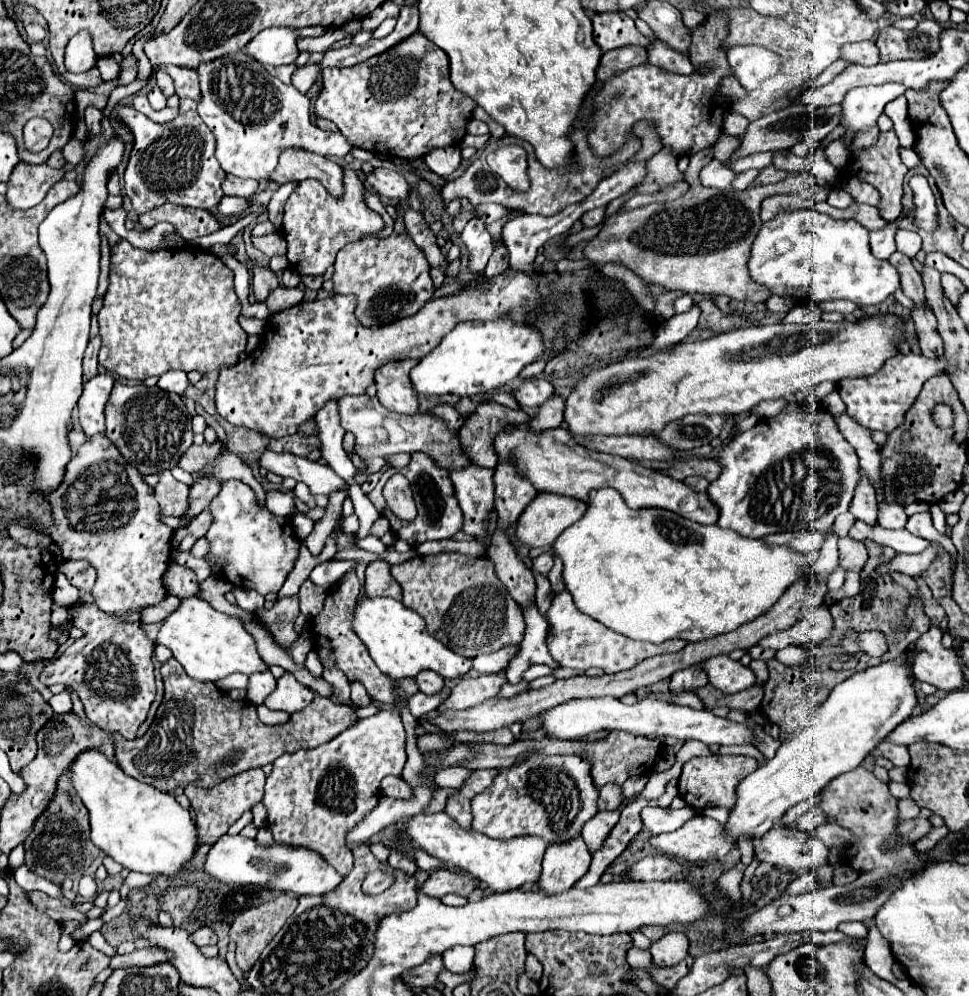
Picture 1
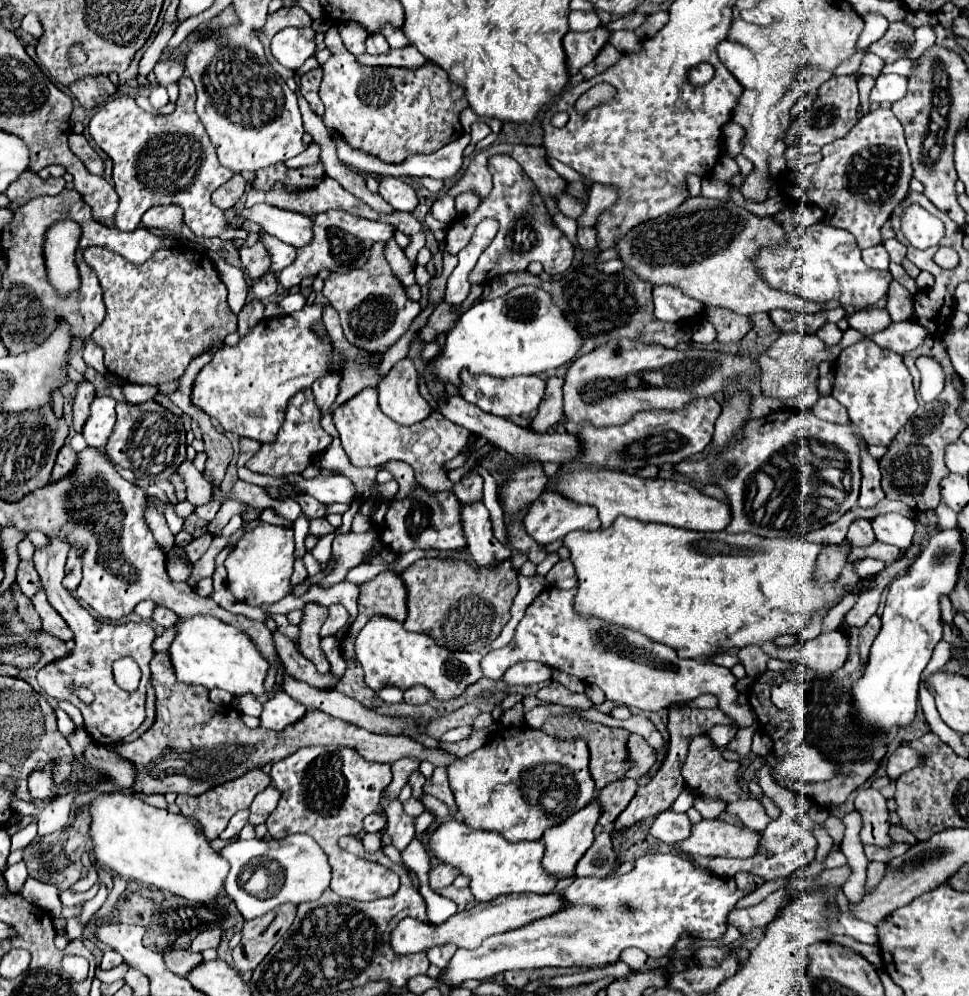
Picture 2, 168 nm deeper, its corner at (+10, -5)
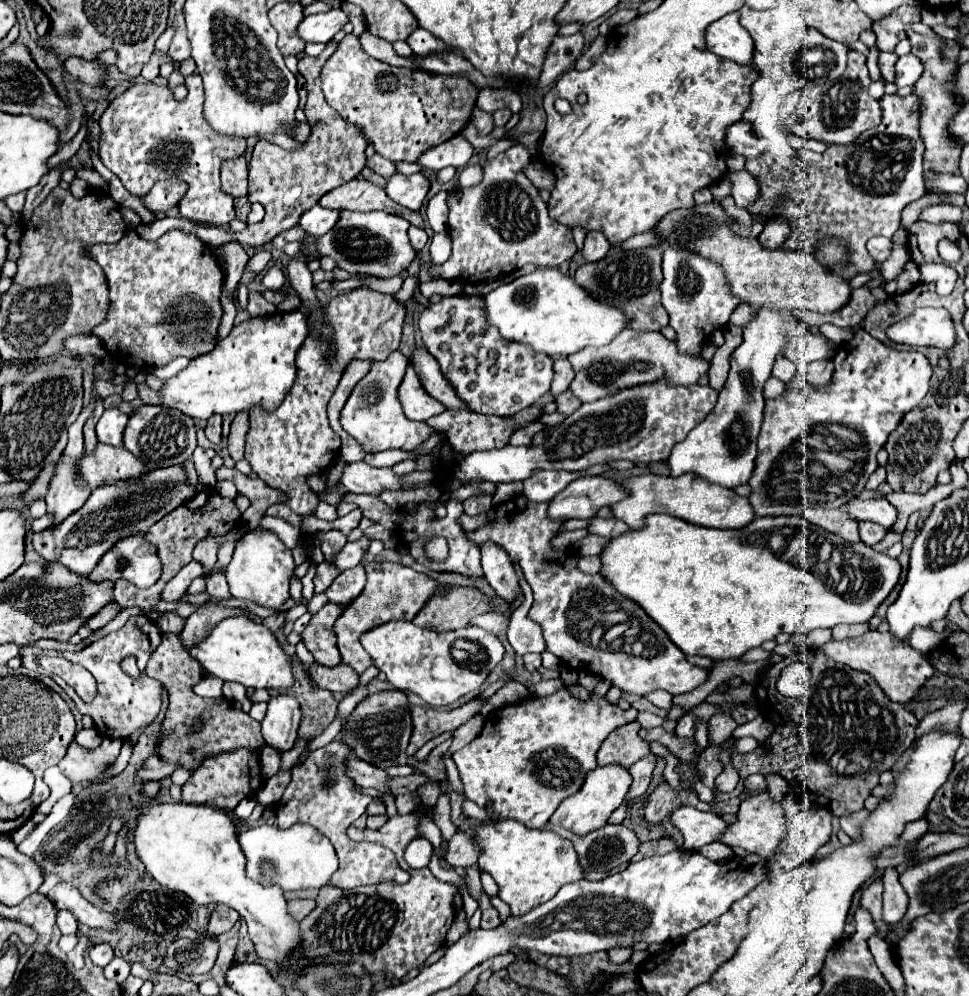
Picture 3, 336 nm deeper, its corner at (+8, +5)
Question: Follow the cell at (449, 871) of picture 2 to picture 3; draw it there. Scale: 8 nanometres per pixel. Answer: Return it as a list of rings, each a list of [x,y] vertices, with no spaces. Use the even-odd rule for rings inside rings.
[[[459,832],[451,838],[449,846],[447,846],[447,854],[445,854],[445,862],[451,866],[451,868],[457,868],[457,866],[473,866],[477,862],[477,848],[473,846],[473,842],[469,840],[469,836],[465,832]]]

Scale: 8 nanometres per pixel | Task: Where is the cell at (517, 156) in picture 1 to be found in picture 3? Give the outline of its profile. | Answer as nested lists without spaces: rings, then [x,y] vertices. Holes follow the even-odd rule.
[[[509,148],[495,156],[491,162],[481,160],[481,166],[485,170],[483,182],[473,188],[457,188],[449,194],[449,236],[453,240],[453,252],[447,262],[433,266],[431,274],[445,280],[463,280],[463,282],[479,282],[497,278],[503,274],[511,274],[513,270],[535,264],[535,266],[559,266],[567,262],[575,252],[577,246],[573,242],[571,228],[561,222],[553,220],[549,216],[547,204],[539,196],[539,190],[535,184],[525,176],[523,168],[531,162],[531,156],[525,148]]]

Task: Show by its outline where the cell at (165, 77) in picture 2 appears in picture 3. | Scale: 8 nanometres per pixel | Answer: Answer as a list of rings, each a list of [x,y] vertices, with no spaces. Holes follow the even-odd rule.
[[[183,12],[175,14],[175,36],[171,40],[171,46],[169,46],[169,56],[173,62],[183,62],[191,56],[191,46],[189,46],[189,40],[187,40],[187,32],[185,32],[185,20],[183,20]]]

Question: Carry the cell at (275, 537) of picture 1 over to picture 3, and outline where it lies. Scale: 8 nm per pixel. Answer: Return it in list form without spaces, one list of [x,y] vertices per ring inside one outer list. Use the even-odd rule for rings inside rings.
[[[265,528],[249,530],[235,546],[233,560],[227,566],[229,590],[235,598],[251,600],[265,608],[281,608],[289,600],[289,580],[295,570],[291,550],[281,542],[281,538]]]

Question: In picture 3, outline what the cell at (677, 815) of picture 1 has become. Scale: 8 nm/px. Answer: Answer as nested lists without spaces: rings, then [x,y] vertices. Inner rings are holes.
[[[679,806],[671,812],[669,822],[683,834],[687,850],[699,850],[703,844],[715,842],[725,830],[725,822],[713,812],[699,812],[691,806]]]

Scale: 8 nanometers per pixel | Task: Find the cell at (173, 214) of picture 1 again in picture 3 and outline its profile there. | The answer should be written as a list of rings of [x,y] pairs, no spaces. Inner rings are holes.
[[[163,180],[157,182],[151,192],[143,198],[145,206],[151,212],[169,212],[171,208],[175,208],[181,200],[181,196],[185,196],[187,192],[187,184],[181,180]]]

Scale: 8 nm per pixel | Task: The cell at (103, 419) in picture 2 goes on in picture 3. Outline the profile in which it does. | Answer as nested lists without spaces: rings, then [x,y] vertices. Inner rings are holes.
[[[107,408],[95,428],[97,440],[111,446],[123,446],[125,424],[127,424],[127,414],[123,414],[119,408]]]

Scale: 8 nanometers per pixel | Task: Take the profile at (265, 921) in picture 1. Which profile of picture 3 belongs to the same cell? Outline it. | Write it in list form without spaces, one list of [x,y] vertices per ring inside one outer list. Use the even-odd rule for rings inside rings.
[[[289,900],[287,908],[289,908],[289,914],[293,916],[293,920],[299,922],[315,908],[315,902],[313,900]]]

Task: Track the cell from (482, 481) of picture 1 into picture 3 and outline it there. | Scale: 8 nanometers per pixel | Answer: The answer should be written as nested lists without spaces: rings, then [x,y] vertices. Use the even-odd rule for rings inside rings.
[[[483,544],[481,566],[495,594],[507,600],[509,606],[513,606],[517,592],[519,592],[519,580],[517,580],[517,574],[511,566],[509,554],[505,552],[505,548],[497,548],[497,544]]]

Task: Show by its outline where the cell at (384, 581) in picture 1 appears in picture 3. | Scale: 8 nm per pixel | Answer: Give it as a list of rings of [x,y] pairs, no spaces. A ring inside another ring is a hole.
[[[371,562],[365,564],[365,572],[367,572],[367,584],[363,592],[351,604],[347,604],[347,608],[333,626],[341,660],[349,664],[357,674],[363,674],[373,664],[371,656],[367,656],[367,652],[363,650],[359,636],[365,630],[391,620],[413,620],[415,614],[425,606],[425,602],[439,590],[439,584],[433,578],[395,562]]]

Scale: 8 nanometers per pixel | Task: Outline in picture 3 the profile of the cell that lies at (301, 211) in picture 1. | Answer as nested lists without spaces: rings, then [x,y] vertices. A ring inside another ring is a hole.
[[[341,210],[337,224],[321,238],[317,238],[315,246],[321,256],[329,256],[335,260],[337,268],[347,270],[349,274],[369,272],[379,278],[397,276],[403,268],[411,264],[415,258],[415,250],[407,238],[409,222],[401,216],[393,216],[387,212],[349,212]]]

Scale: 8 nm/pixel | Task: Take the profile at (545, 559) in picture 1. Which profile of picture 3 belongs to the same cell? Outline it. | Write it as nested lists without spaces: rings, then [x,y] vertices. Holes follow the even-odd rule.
[[[581,556],[579,558],[579,570],[587,572],[587,574],[595,574],[595,572],[599,572],[599,568],[601,568],[601,562],[597,556]]]

